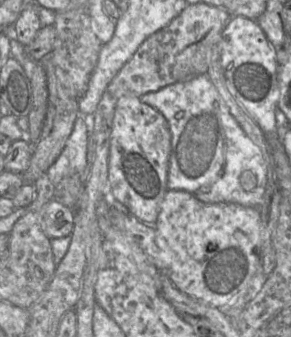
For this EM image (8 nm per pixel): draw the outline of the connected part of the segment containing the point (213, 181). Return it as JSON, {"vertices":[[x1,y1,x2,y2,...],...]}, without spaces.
{"vertices":[[208,75,176,82,140,99,162,113,169,124,169,190,189,192,204,203,236,203,259,209,267,185,263,153,231,115]]}

